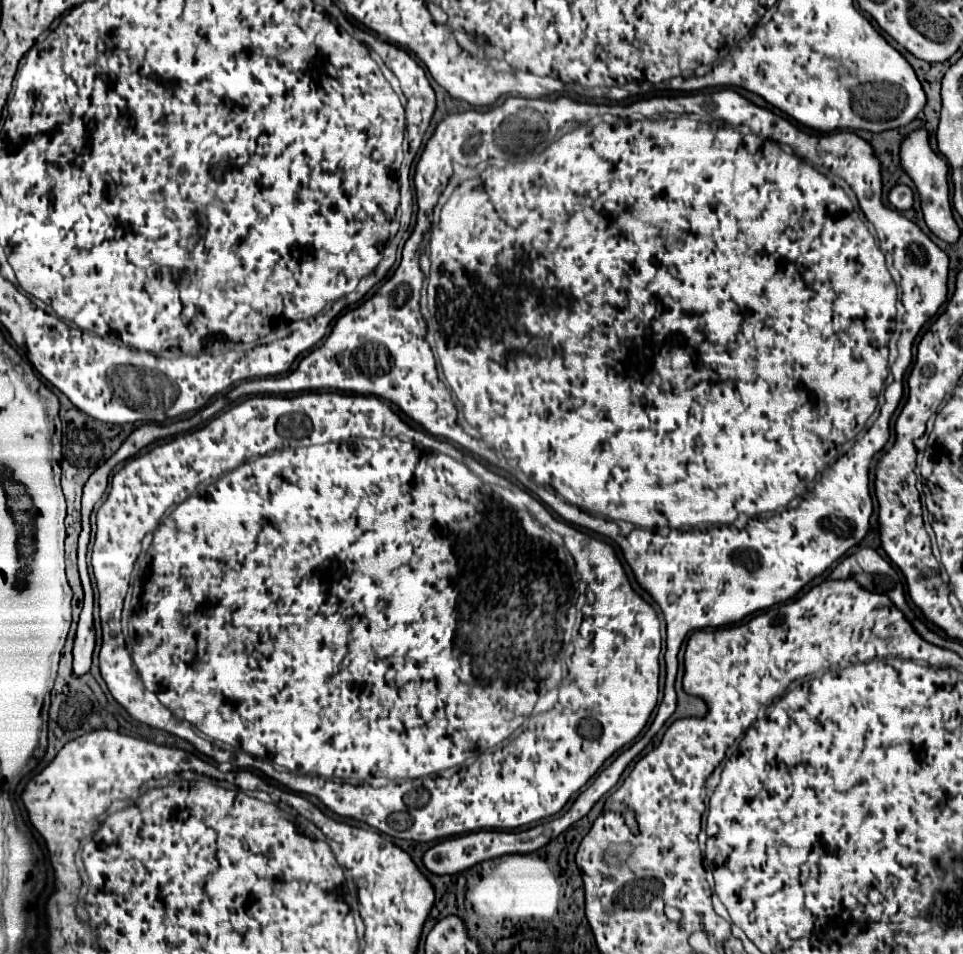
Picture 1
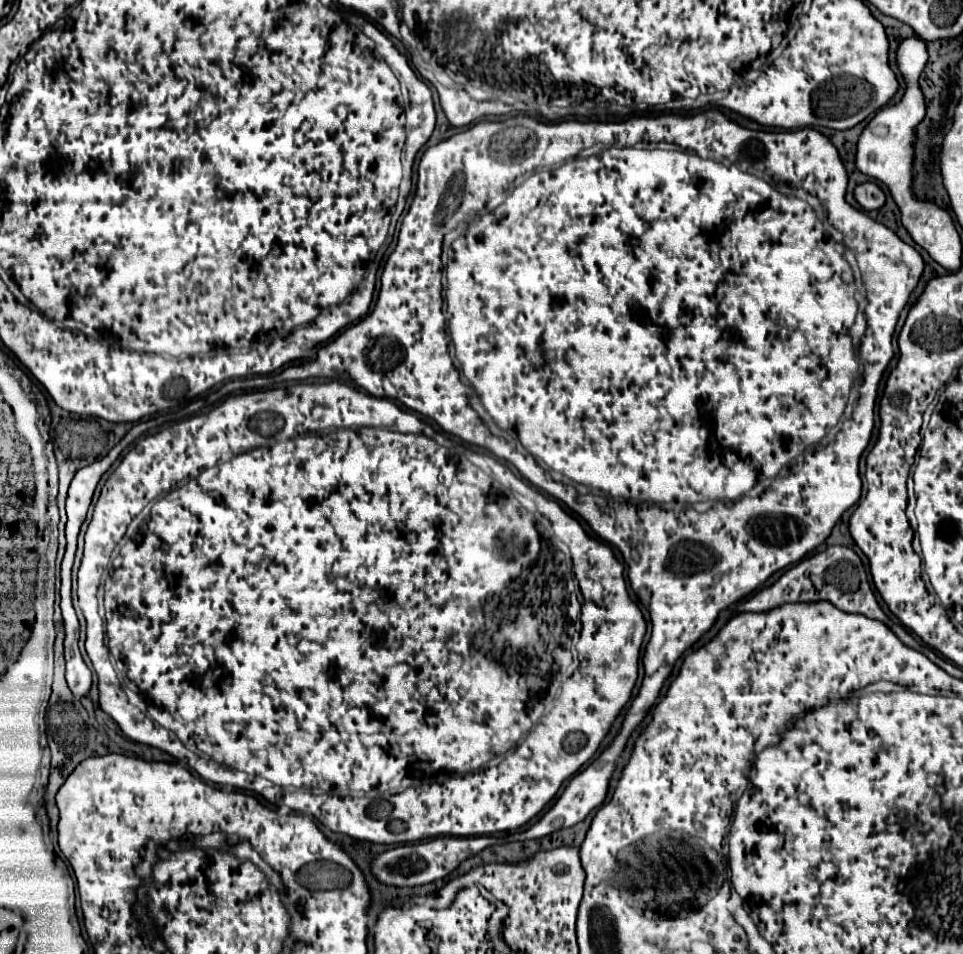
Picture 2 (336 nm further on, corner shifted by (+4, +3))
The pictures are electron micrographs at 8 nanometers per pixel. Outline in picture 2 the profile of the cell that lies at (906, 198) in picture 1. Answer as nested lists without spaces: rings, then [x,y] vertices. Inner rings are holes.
[[[861,183],[861,185],[857,185],[855,191],[853,191],[853,197],[865,211],[879,209],[885,203],[885,195],[875,183]]]

